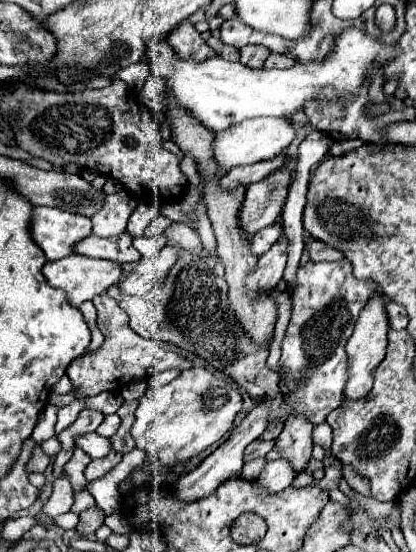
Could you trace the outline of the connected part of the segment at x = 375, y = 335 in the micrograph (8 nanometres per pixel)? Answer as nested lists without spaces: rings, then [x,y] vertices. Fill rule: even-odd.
[[[375,296],[373,300],[369,300],[369,304],[361,310],[357,324],[355,324],[355,332],[349,338],[345,352],[349,358],[349,374],[347,374],[347,386],[345,386],[345,400],[359,400],[365,398],[371,388],[373,388],[373,370],[381,364],[381,360],[385,358],[385,344],[387,344],[387,332],[389,332],[389,322],[385,316],[385,300],[383,296]]]

